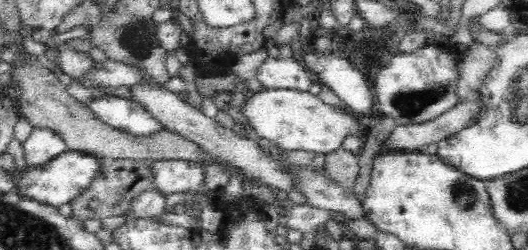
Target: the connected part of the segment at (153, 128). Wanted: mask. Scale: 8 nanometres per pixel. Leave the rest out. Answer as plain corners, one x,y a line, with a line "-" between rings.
108,96
91,101
89,105
103,122
133,136
154,138
161,132
169,131
159,119
135,100

